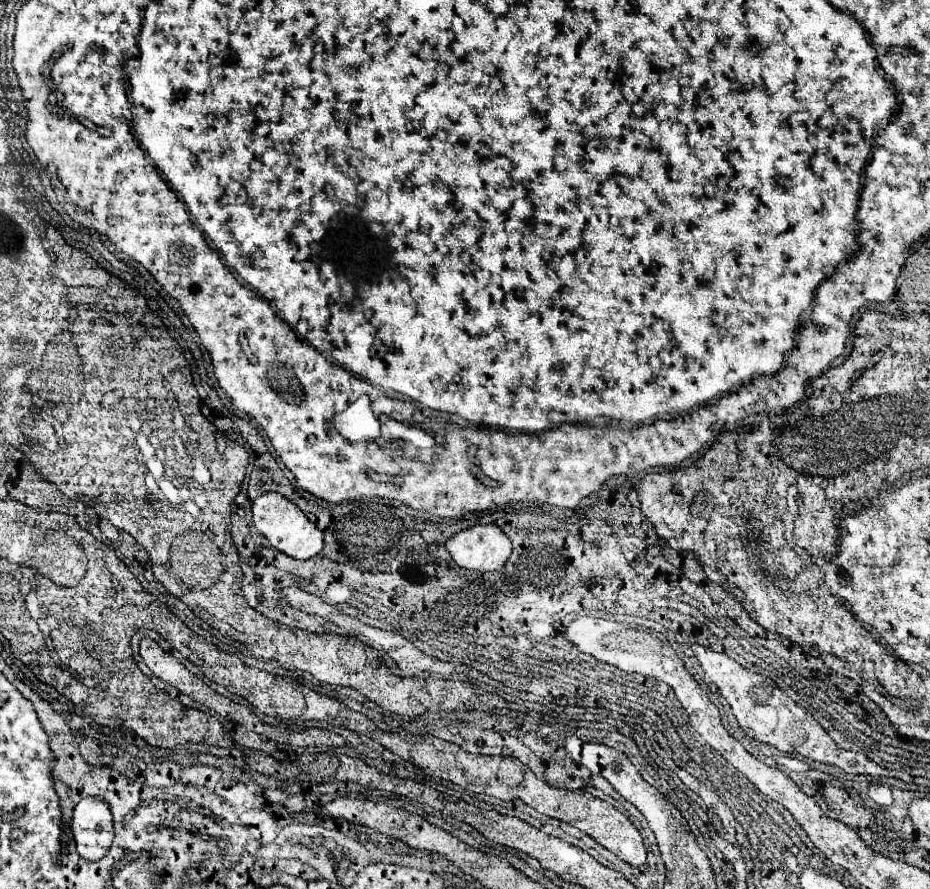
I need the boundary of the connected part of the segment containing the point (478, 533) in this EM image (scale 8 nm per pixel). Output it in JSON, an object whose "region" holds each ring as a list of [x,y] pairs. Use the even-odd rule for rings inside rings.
{"region":[[[495,524],[461,530],[445,542],[445,548],[457,566],[477,572],[499,570],[511,556],[511,540]]]}

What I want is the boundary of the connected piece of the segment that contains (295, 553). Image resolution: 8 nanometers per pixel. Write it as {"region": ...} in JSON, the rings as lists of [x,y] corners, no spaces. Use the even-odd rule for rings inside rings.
{"region":[[[267,492],[259,498],[253,500],[251,506],[253,512],[253,524],[255,528],[267,538],[267,542],[277,548],[279,552],[295,558],[295,560],[309,560],[313,556],[317,556],[323,548],[323,532],[307,520],[307,516],[285,496],[277,494],[277,492]]]}

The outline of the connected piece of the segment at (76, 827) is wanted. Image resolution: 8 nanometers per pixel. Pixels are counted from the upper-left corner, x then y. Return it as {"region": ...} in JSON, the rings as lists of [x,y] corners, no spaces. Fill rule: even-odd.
{"region":[[[83,798],[75,806],[71,832],[77,854],[89,862],[101,860],[113,842],[113,816],[105,800]]]}

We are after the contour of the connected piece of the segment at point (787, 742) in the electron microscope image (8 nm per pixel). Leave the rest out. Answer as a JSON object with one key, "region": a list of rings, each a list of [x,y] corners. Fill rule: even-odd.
{"region":[[[691,642],[689,646],[693,650],[693,656],[699,660],[703,672],[707,674],[707,678],[717,686],[721,696],[729,702],[739,726],[743,728],[743,732],[747,736],[751,736],[759,742],[771,744],[777,750],[783,750],[789,754],[799,754],[799,756],[811,758],[821,764],[841,766],[841,770],[845,770],[849,774],[891,776],[891,778],[899,778],[903,782],[911,782],[911,776],[907,776],[907,772],[887,772],[885,768],[871,764],[871,760],[867,760],[867,756],[863,756],[859,752],[849,752],[849,750],[837,748],[835,742],[829,738],[829,734],[819,726],[819,722],[805,708],[801,708],[797,702],[793,702],[789,696],[785,696],[771,678],[763,678],[755,672],[749,672],[743,666],[739,666],[733,658],[729,658],[727,654],[717,654],[709,648],[703,648],[697,642]]]}

